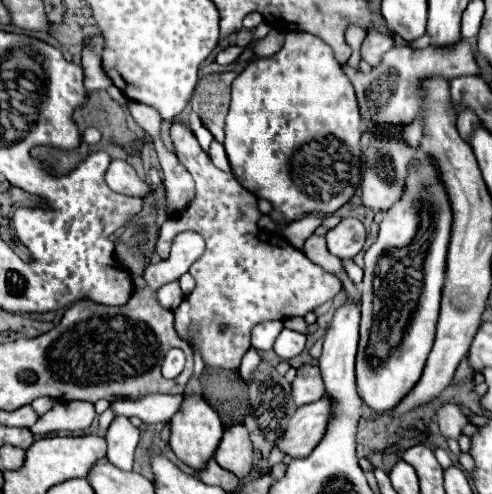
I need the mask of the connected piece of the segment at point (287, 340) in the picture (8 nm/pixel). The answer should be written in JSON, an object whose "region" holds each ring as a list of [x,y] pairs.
{"region":[[[284,328],[274,344],[274,352],[284,358],[284,360],[290,360],[294,356],[298,356],[302,350],[304,350],[304,342],[306,342],[306,336],[300,334],[300,332],[294,332],[294,330],[288,330]]]}

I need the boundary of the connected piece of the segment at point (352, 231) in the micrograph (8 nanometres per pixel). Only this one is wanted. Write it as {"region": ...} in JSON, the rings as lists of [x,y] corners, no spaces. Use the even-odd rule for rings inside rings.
{"region":[[[344,218],[326,234],[328,250],[338,258],[354,258],[366,240],[366,228],[358,218]]]}

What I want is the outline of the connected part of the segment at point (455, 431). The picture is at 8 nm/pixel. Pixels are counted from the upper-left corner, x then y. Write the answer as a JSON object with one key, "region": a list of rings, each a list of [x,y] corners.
{"region":[[[444,404],[438,410],[438,424],[440,424],[440,432],[444,438],[458,440],[468,422],[470,422],[468,416],[460,410],[458,404]]]}

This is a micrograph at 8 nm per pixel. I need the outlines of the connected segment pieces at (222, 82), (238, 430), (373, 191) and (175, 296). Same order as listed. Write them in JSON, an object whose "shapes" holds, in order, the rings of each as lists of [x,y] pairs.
{"shapes":[[[[234,72],[206,74],[200,78],[192,96],[192,110],[198,112],[202,124],[218,142],[224,142],[224,120],[228,114],[230,84],[234,78]]],[[[244,424],[230,426],[224,432],[218,452],[214,454],[214,460],[222,468],[234,472],[238,478],[246,478],[252,472],[254,452],[252,452],[252,444],[250,444]]],[[[374,138],[374,142],[370,144],[364,158],[366,158],[366,168],[364,168],[362,182],[360,182],[362,202],[372,210],[388,210],[402,194],[406,168],[410,164],[410,160],[414,158],[414,150],[408,148],[408,144],[404,144],[402,140]]],[[[178,282],[164,284],[164,286],[158,288],[158,292],[156,292],[156,300],[158,300],[160,306],[166,308],[166,310],[174,310],[174,308],[182,302],[182,298],[184,298],[184,294],[182,294]]]]}

